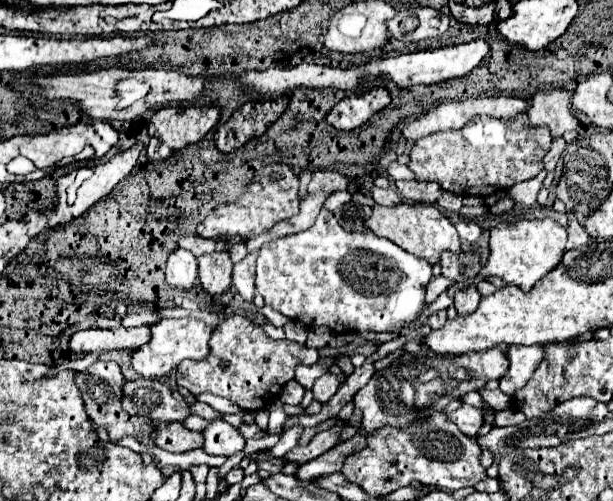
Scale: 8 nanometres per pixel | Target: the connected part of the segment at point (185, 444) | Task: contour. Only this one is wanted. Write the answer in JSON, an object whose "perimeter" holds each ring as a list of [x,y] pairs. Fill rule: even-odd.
{"perimeter":[[[171,422],[155,432],[155,444],[167,452],[187,452],[203,448],[203,434],[183,428],[179,422]]]}

